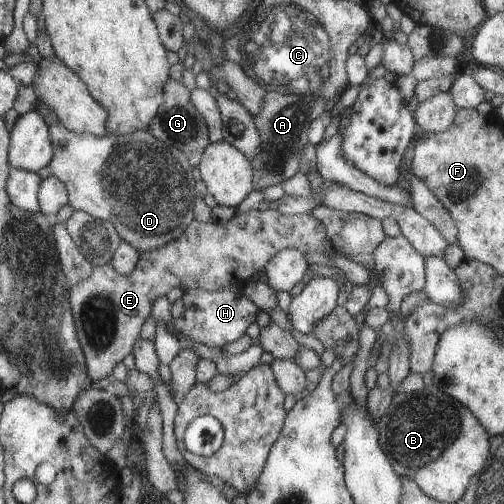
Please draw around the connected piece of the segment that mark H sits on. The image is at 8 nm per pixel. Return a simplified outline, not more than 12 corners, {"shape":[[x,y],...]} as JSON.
{"shape":[[241,287],[185,289],[173,332],[222,347],[258,309]]}

